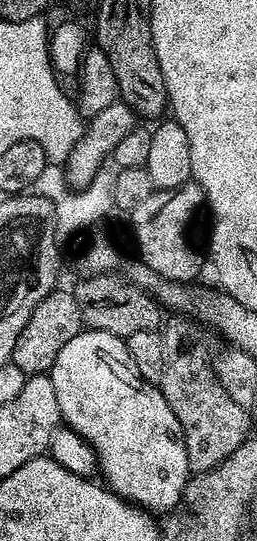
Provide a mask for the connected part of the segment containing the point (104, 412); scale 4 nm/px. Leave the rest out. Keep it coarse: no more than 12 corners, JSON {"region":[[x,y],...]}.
{"region":[[81,330],[50,375],[103,483],[171,512],[184,431],[127,343]]}

